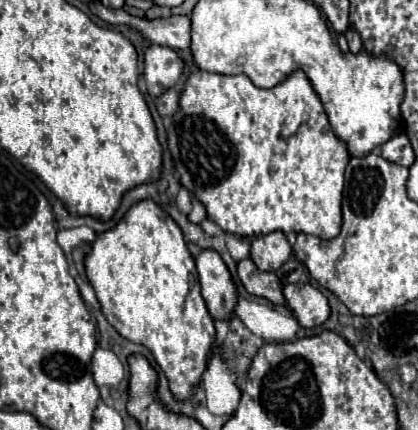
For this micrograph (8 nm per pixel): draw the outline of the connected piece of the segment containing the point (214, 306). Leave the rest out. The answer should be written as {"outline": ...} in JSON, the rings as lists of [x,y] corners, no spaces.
{"outline":[[[203,249],[195,257],[195,265],[199,273],[201,295],[207,303],[209,313],[217,319],[229,321],[235,309],[235,285],[223,259],[217,251]]]}

